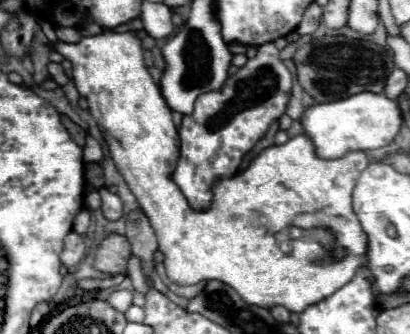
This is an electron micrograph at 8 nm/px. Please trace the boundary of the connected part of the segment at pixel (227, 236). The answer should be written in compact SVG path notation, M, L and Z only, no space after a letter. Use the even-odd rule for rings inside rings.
M105 29L101 35L83 37L79 43L57 43L55 51L59 51L65 59L73 63L73 81L77 91L89 101L89 111L99 123L99 129L107 141L109 155L115 161L119 173L127 181L129 189L137 197L139 207L149 217L151 227L155 229L159 251L163 253L163 265L167 277L177 285L195 285L201 281L217 279L229 287L233 287L245 303L253 303L257 307L275 307L283 305L293 313L305 311L305 307L319 303L333 295L333 291L341 289L351 281L355 271L365 263L367 235L359 225L357 215L351 209L351 193L357 177L369 165L369 157L363 151L349 151L339 159L321 159L315 153L313 141L309 135L301 133L291 137L283 145L273 145L255 155L247 169L235 173L233 177L217 179L211 187L213 199L211 205L203 211L193 209L177 183L173 183L171 175L177 167L177 159L181 157L181 139L177 139L177 129L171 119L171 109L167 107L159 85L151 79L145 61L143 47L135 33L111 33ZM289 225L297 227L327 227L335 233L337 245L345 247L349 255L343 261L333 265L315 265L313 261L319 255L325 255L319 243L309 239L297 239L291 243L293 251L285 255L277 241L275 233L287 229Z

